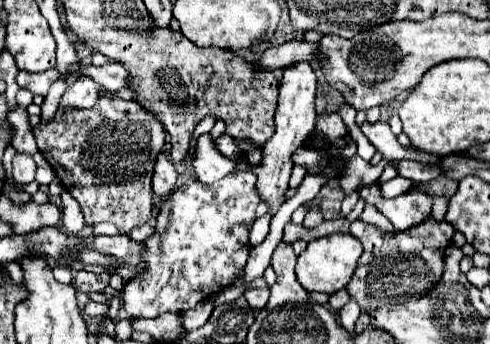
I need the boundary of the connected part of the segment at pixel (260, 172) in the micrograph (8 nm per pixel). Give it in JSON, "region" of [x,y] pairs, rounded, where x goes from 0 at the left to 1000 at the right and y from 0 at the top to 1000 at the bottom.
{"region":[[[600,186],[596,198],[584,198],[576,215],[571,238],[571,285],[567,285],[567,314],[559,337],[563,384],[547,407],[547,419],[535,430],[535,483],[506,483],[506,477],[486,477],[490,494],[514,494],[527,523],[522,547],[531,564],[531,581],[547,593],[547,622],[559,622],[584,581],[588,558],[588,523],[596,500],[596,442],[616,424],[616,413],[629,401],[629,390],[641,378],[645,355],[645,314],[641,314],[641,285],[645,285],[645,215],[633,198],[633,186]]]}

